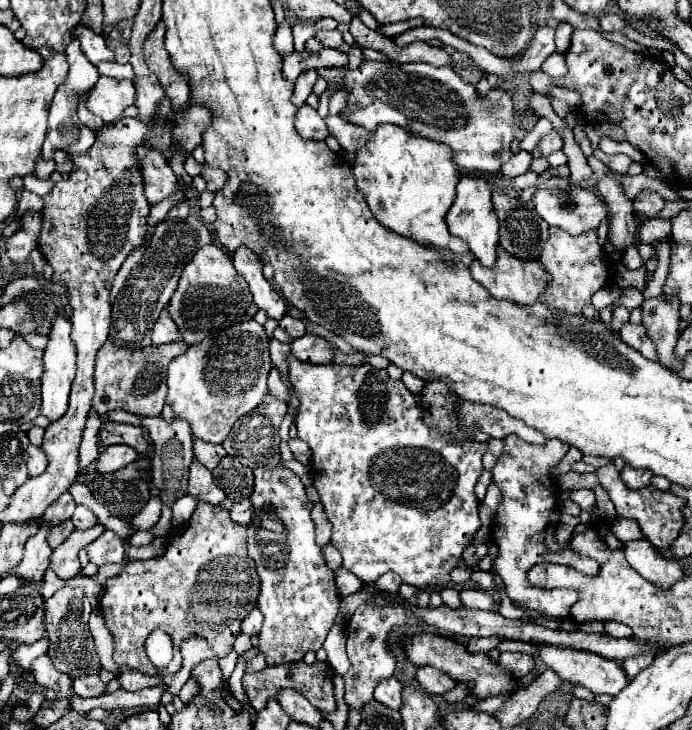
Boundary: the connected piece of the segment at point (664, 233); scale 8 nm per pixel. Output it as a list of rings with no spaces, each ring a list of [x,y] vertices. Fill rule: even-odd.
[[[650,219],[646,223],[640,223],[638,227],[638,239],[642,243],[668,241],[668,237],[670,237],[670,219]]]

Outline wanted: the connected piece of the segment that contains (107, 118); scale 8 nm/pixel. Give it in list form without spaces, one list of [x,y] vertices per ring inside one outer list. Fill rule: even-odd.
[[[100,77],[98,83],[88,91],[86,95],[86,109],[98,117],[102,117],[104,123],[114,123],[122,117],[122,111],[132,105],[136,99],[136,91],[134,91],[134,83],[132,81],[118,81],[112,77]]]

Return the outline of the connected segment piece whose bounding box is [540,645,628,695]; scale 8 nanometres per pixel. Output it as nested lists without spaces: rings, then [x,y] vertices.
[[[542,645],[540,659],[564,681],[580,683],[594,695],[618,695],[628,685],[628,677],[616,661],[598,657],[594,653]]]

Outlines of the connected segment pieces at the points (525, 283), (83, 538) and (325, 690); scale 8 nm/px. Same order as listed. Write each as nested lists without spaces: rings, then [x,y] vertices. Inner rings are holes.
[[[498,247],[498,261],[496,261],[494,269],[486,269],[478,261],[474,261],[472,267],[470,267],[470,271],[472,271],[472,277],[494,299],[506,299],[506,301],[522,305],[522,307],[534,305],[538,301],[540,293],[546,289],[546,283],[548,283],[548,275],[544,273],[544,269],[542,269],[542,265],[538,261],[520,261],[520,259],[512,257],[510,253],[502,251],[502,247]]]
[[[96,523],[92,529],[74,531],[60,547],[56,547],[52,553],[52,559],[50,559],[50,567],[56,571],[56,575],[60,579],[74,577],[80,569],[78,551],[82,547],[86,547],[88,543],[92,543],[94,539],[98,539],[104,531],[106,531],[106,527],[102,527],[102,523]]]
[[[294,661],[290,665],[266,667],[258,673],[244,675],[244,685],[246,685],[248,697],[252,697],[252,707],[256,711],[262,711],[262,707],[266,707],[266,701],[274,699],[274,691],[296,689],[322,713],[334,713],[336,711],[336,701],[334,701],[334,683],[332,683],[332,679],[334,679],[334,669],[328,663],[316,661],[312,665],[306,665],[304,661]]]

